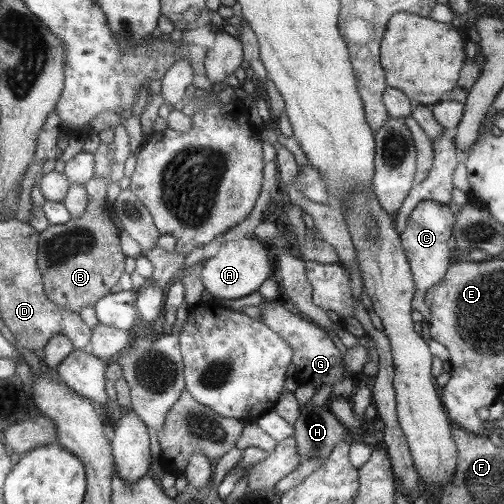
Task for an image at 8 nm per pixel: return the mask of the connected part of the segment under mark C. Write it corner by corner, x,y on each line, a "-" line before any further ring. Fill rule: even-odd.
423,200
408,217
406,229
401,234
404,252
407,253
416,281
416,296
412,304
422,313
424,321
431,319
431,308
426,301
428,290
444,279
446,270
450,266
448,240
452,236
452,227
454,227
454,216
448,210
448,206
433,200

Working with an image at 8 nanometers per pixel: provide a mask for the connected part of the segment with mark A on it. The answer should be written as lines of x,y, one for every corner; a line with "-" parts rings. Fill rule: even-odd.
244,237
236,241
224,241
216,256
205,262
200,278
205,289
217,300
222,301
223,298
234,300
256,292
270,276
270,272
272,272
272,262
268,248
254,238

